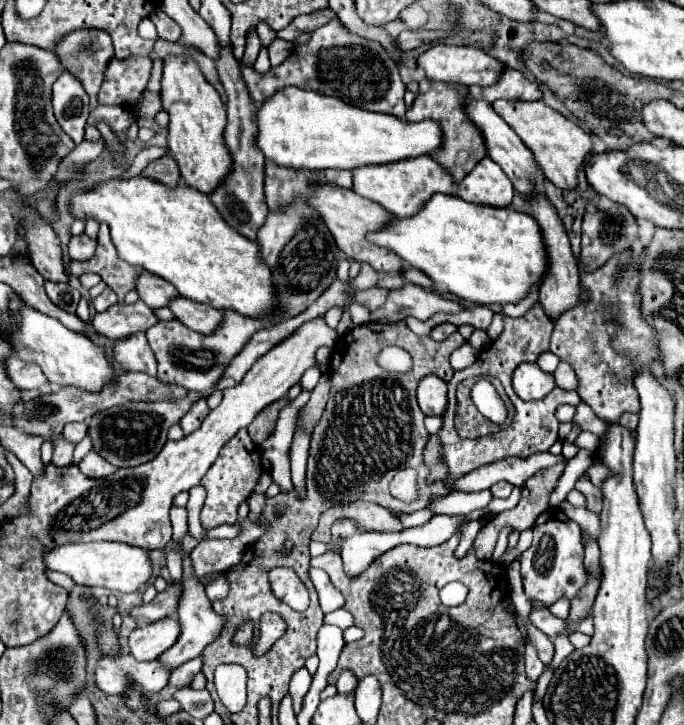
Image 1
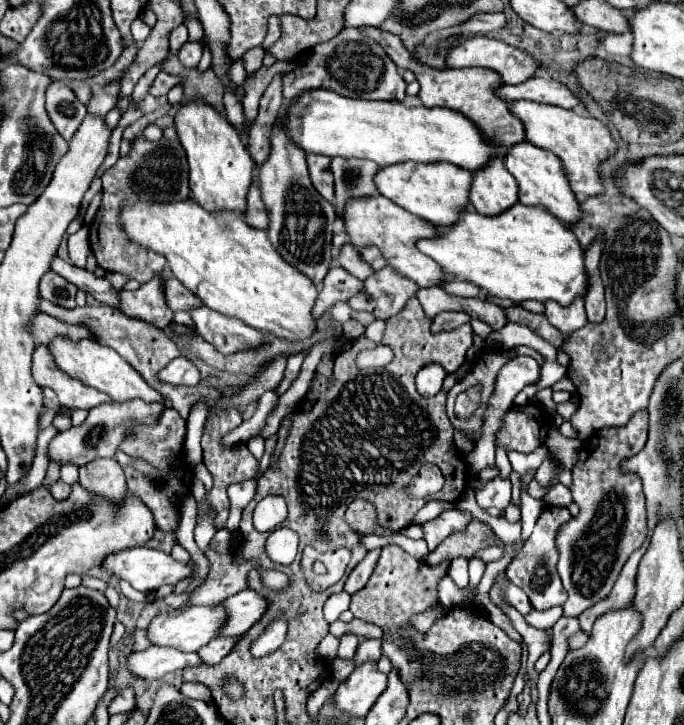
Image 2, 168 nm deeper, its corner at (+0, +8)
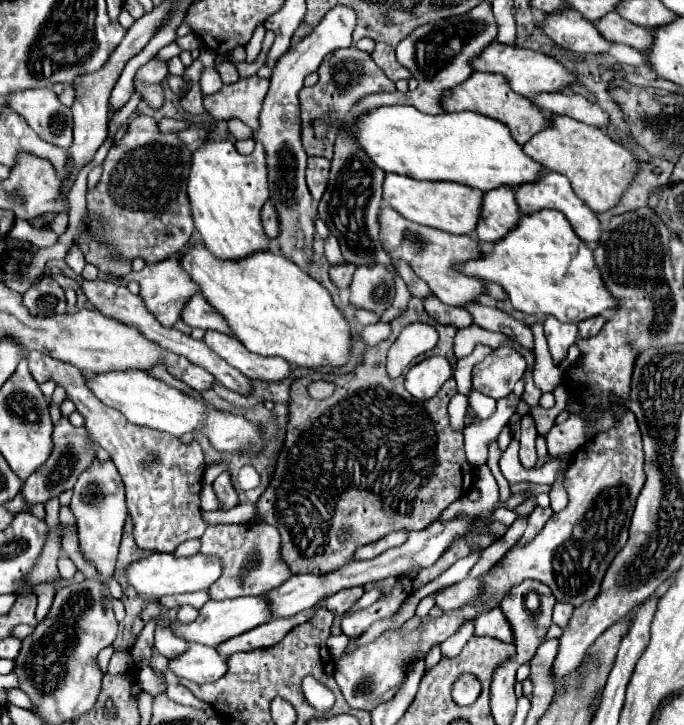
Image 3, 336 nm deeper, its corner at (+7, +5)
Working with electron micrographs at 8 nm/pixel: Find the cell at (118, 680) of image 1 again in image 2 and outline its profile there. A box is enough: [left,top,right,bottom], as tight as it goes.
[127,647,201,681]

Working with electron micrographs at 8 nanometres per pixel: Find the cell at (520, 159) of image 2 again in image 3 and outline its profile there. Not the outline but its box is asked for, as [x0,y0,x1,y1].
[516,170,602,242]

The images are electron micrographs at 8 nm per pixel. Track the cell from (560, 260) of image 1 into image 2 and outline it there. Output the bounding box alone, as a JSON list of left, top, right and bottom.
[545,297,587,337]

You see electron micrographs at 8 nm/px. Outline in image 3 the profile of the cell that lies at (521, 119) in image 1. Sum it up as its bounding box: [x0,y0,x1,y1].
[524,116,638,214]

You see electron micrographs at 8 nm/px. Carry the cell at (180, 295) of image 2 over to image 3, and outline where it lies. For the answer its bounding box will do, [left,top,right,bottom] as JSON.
[182,294,232,336]

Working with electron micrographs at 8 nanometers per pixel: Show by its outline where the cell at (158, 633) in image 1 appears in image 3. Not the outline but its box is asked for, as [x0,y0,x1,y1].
[174,596,272,646]

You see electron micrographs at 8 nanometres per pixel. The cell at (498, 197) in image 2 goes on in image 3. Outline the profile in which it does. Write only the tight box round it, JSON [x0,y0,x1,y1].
[476,186,520,244]

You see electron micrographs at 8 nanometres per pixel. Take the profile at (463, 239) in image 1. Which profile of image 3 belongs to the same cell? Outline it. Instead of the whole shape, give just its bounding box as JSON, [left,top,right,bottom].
[460,210,618,324]

